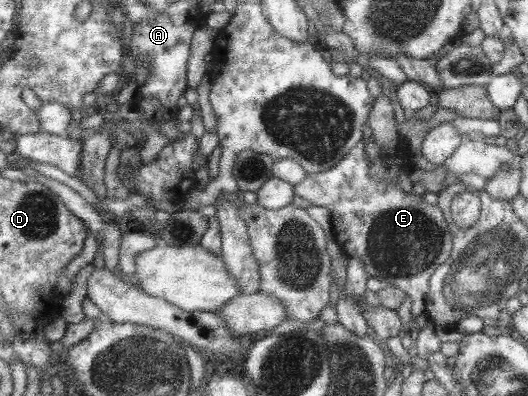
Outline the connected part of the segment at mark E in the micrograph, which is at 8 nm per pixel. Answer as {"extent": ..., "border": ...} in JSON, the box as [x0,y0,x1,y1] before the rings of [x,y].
{"extent":[292,125,451,316],"border":[[[367,125],[362,128],[362,139],[331,168],[318,173],[306,173],[298,184],[292,186],[293,194],[312,206],[322,206],[330,214],[333,240],[347,258],[358,259],[365,273],[376,278],[381,286],[392,285],[412,300],[411,316],[423,313],[427,282],[436,267],[444,263],[451,251],[451,236],[441,210],[429,205],[421,197],[405,193],[390,182],[375,181],[370,176],[370,163],[365,156],[364,142],[371,137]]]}

